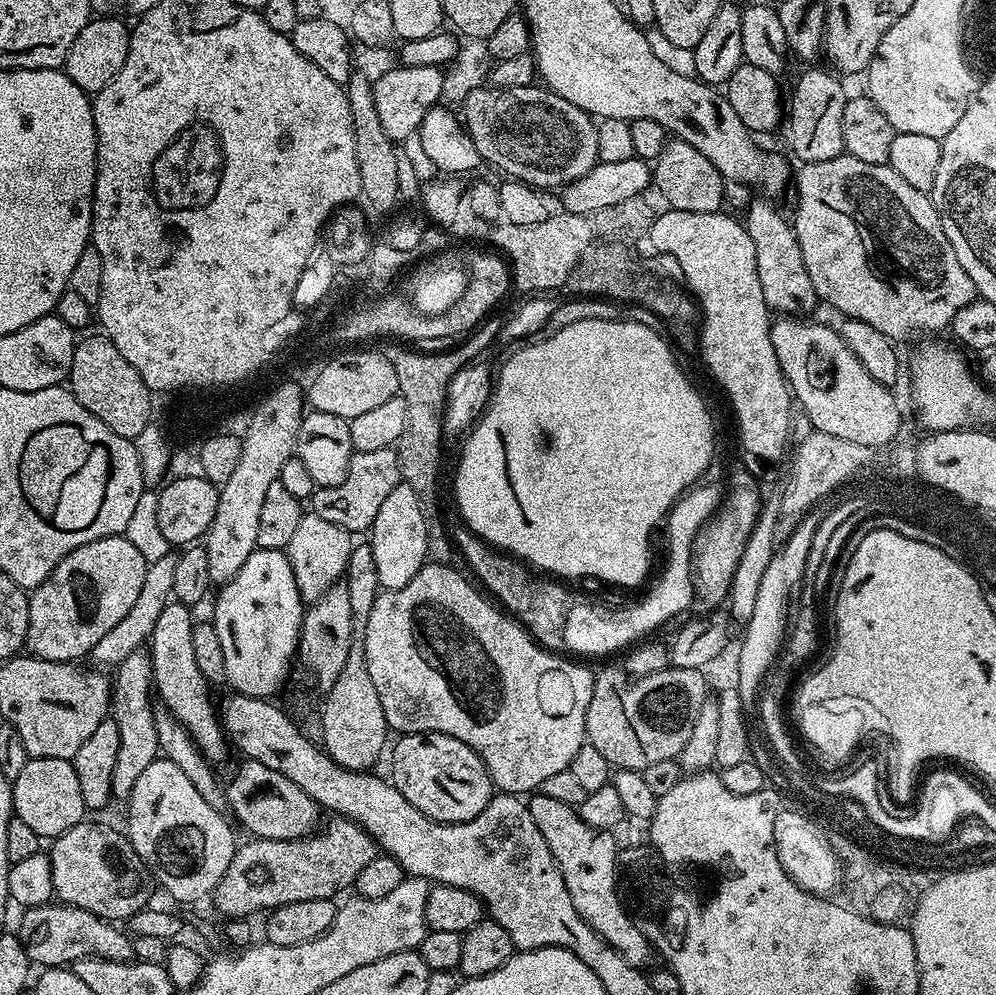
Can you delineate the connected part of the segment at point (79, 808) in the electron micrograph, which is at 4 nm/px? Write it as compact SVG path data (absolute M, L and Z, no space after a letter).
M30 758L19 771L16 780L11 781L12 811L15 819L26 822L34 834L42 838L55 838L66 834L74 825L85 819L86 809L82 802L82 790L78 787L78 774L74 770L71 760L62 758Z

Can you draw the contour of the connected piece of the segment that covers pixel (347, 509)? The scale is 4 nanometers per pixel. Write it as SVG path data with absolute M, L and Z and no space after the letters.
M395 447L365 452L353 451L346 478L336 486L317 487L310 497L311 511L318 518L326 518L326 522L334 522L334 526L350 534L367 533L374 518L378 518L378 509L382 507L382 502L386 502L390 490L394 490L394 486L401 482L400 460L396 456Z

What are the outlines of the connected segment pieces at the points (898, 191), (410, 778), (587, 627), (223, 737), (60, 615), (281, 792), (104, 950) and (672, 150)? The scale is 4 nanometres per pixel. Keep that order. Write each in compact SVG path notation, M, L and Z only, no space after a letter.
M841 154L830 158L826 162L810 162L809 164L801 163L799 165L800 173L795 173L794 176L794 188L796 184L796 217L791 217L790 223L793 228L796 229L796 237L798 238L798 246L802 246L802 258L806 258L806 270L810 270L810 282L814 282L814 290L816 291L817 297L821 301L824 300L832 308L837 308L838 311L844 312L843 314L847 318L858 318L862 322L870 322L870 326L874 326L874 330L882 330L882 334L886 334L894 342L901 342L907 336L912 336L915 332L940 332L949 327L954 318L954 314L958 314L958 310L962 310L962 306L966 306L971 300L977 299L978 293L974 282L966 274L966 270L962 270L962 262L958 262L958 254L954 254L954 246L950 246L950 238L946 238L946 230L942 230L942 218L938 214L938 210L932 204L932 197L929 193L923 192L922 190L914 190L914 186L910 186L910 182L905 182L901 176L894 171L893 168L888 167L887 164L871 164L870 162L858 162L858 158L847 154Z
M413 732L397 740L400 741L390 748L390 780L410 806L418 806L422 814L443 824L461 824L482 814L492 800L494 785L482 758L478 758L466 742L437 732Z
M709 476L693 484L668 511L668 565L657 578L656 585L633 608L628 608L625 612L604 612L601 616L596 616L594 609L587 608L580 602L573 603L569 617L566 618L563 647L577 652L572 653L577 657L608 656L619 648L627 649L633 642L644 638L639 636L662 627L667 620L680 615L683 617L692 607L692 543L697 530L716 513L720 503L724 501L725 491L725 481L719 476Z
M169 602L162 614L158 614L158 622L154 622L150 637L154 692L159 703L169 708L178 723L187 730L205 760L215 762L222 759L228 750L230 752L230 741L222 727L217 705L214 700L212 704L212 696L208 693L208 679L194 662L194 650L190 646L194 623L192 612L193 609L187 604Z
M124 534L118 536L107 536L106 538L98 538L94 542L86 542L86 546L78 546L78 550L74 550L70 554L66 554L66 558L62 558L62 562L58 562L58 566L54 566L54 570L49 576L40 583L37 588L31 589L28 597L28 639L26 648L31 655L37 656L39 660L63 660L65 662L76 662L81 658L87 657L94 646L98 646L98 642L102 642L103 636L110 630L114 630L114 626L118 626L118 622L122 622L122 618L126 618L126 614L130 610L130 606L134 606L138 594L142 591L142 578L146 578L146 570L149 563L144 560L142 554L138 552L133 542L127 540Z
M245 759L240 763L244 764L237 766L236 773L229 778L228 784L226 780L224 798L227 811L234 820L236 815L235 823L240 823L249 832L249 837L262 840L300 840L317 831L322 809L312 801L310 794L306 794L306 790L290 782L290 778L282 778L278 770L262 766L262 762Z
M49 902L42 906L23 909L19 914L21 916L18 935L22 942L22 950L26 950L33 965L41 969L71 966L82 958L98 958L123 964L133 959L129 933L113 921L90 914L90 910L82 910L73 904Z
M669 139L662 154L654 161L654 188L660 191L665 205L674 210L686 210L690 214L710 214L719 212L724 205L724 187L726 181L720 171L690 142L685 140Z

